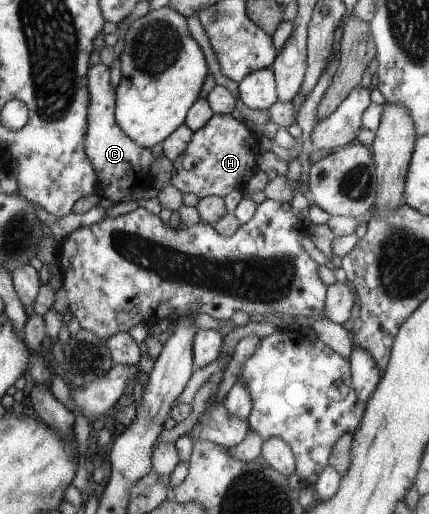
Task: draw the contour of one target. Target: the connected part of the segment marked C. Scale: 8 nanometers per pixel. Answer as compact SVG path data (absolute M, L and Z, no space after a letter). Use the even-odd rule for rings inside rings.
M102 63L94 64L94 66L89 67L87 73L89 88L89 126L85 134L85 154L86 158L93 164L94 170L98 170L98 184L104 186L104 188L102 188L102 194L104 194L103 198L110 200L114 204L128 202L129 200L140 202L140 197L144 190L147 191L149 189L146 184L148 180L148 166L152 164L154 158L150 152L150 147L142 148L142 146L138 146L136 142L132 142L116 124L114 118L115 89L110 85L108 74L109 67L104 66Z

